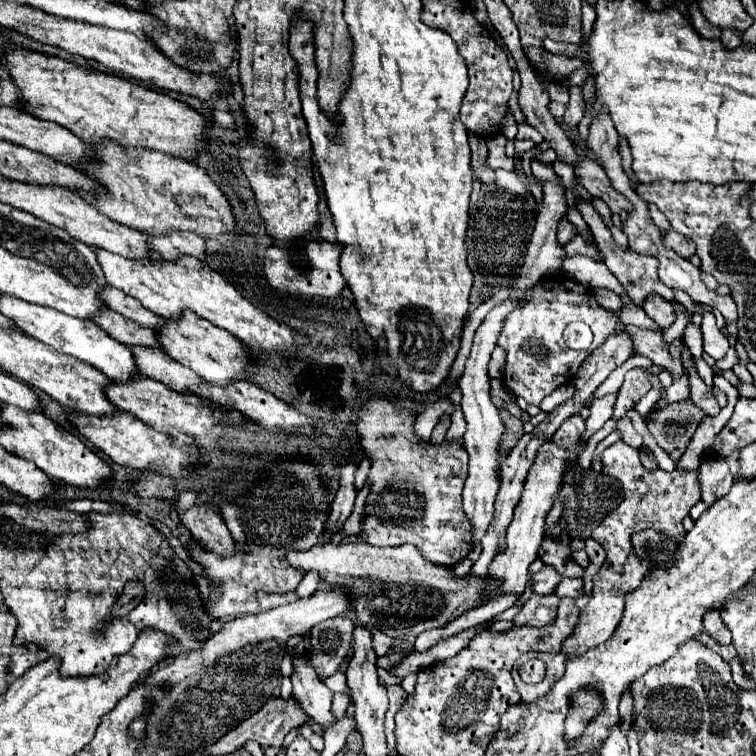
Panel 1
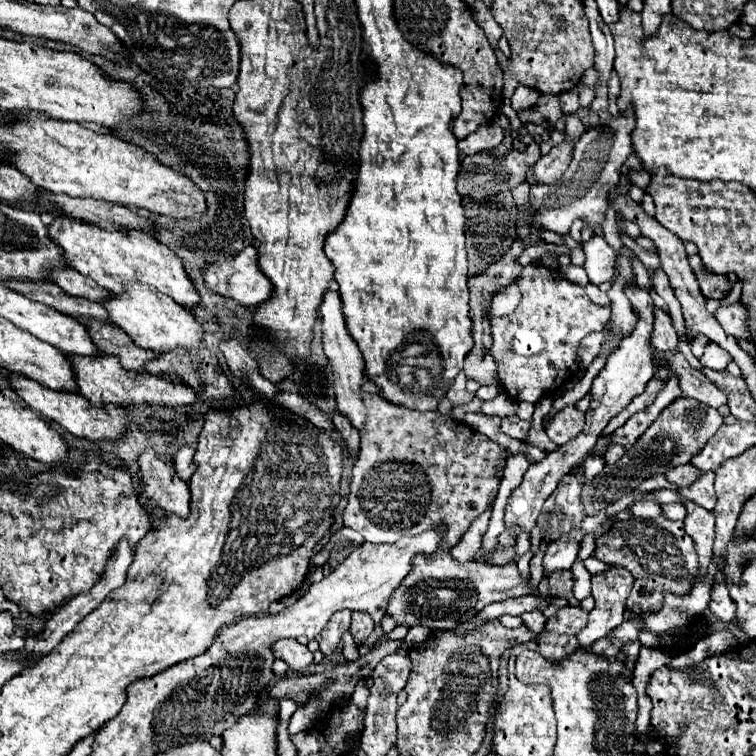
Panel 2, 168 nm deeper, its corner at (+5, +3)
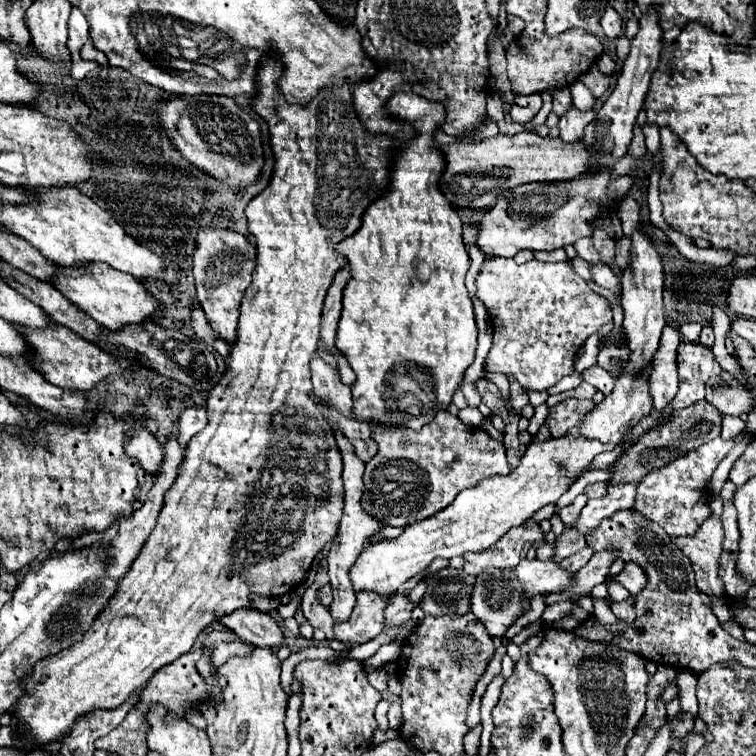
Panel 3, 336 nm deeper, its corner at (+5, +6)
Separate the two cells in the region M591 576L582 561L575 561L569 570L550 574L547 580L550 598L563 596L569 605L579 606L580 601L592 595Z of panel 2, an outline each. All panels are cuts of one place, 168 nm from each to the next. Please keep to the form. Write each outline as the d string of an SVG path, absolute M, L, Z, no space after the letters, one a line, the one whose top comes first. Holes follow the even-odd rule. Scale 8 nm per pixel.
M575 561L571 566L571 572L573 575L573 595L577 600L582 601L584 598L592 595L592 583L591 576L585 568L583 562Z
M571 569L554 572L548 576L547 584L549 584L550 598L563 596L568 600L568 604L576 607L579 606L580 600L573 595L573 575Z

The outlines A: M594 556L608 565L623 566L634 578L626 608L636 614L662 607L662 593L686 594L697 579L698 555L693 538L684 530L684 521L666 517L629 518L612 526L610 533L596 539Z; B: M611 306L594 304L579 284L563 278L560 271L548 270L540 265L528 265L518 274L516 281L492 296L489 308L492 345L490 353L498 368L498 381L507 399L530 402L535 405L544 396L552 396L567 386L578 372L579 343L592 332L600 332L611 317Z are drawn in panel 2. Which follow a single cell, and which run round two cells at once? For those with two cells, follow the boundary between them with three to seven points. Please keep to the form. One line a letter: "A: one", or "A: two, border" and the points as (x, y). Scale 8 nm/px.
A: one
B: two, border (517, 280), (521, 298), (516, 308), (508, 314), (490, 317)

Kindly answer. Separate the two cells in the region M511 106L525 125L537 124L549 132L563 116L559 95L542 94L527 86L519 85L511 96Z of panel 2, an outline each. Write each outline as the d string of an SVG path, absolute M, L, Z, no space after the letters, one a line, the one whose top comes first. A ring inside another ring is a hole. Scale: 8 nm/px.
M519 85L511 96L511 106L515 111L525 110L530 106L536 105L539 99L540 92L534 89L529 89L527 86Z
M539 94L536 105L517 111L519 120L525 125L537 124L549 132L553 125L563 116L562 107L559 104L559 95Z

